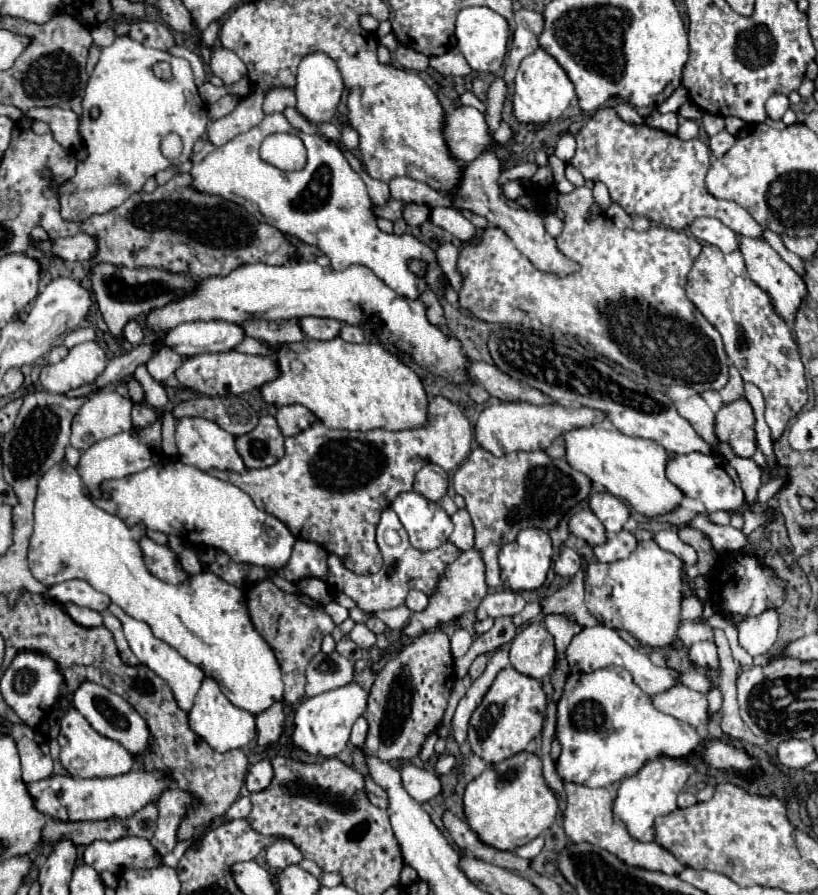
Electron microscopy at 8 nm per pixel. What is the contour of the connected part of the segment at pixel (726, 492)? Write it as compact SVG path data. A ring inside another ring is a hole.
M689 452L689 454L671 454L667 460L667 478L687 496L693 500L703 502L707 512L739 512L743 506L747 508L745 494L741 488L741 480L731 464L721 454L703 454L703 452Z

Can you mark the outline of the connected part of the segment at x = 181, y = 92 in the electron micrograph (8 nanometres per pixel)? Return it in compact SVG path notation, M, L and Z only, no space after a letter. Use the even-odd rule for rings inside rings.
M129 36L115 38L111 46L101 50L99 62L85 88L79 134L87 144L87 158L77 160L75 176L59 186L61 218L79 222L79 214L83 220L121 206L131 194L141 192L145 182L159 170L185 163L195 142L205 134L207 120L207 106L197 94L187 60L175 58L163 50L147 48ZM159 60L171 64L171 80L161 80L153 74L151 66ZM91 108L101 110L97 120L89 118ZM169 132L175 132L185 140L180 162L167 160L159 150L163 136Z

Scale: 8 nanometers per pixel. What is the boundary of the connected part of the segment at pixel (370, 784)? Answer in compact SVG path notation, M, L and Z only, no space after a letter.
M365 776L365 792L367 792L367 798L371 800L371 804L379 806L379 808L387 808L387 792L375 784L369 776Z

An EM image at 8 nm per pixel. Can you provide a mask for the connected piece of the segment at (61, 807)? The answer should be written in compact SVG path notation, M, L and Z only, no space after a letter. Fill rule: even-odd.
M133 768L127 774L113 776L113 778L73 778L73 776L51 776L39 782L29 784L29 792L35 798L37 810L45 812L47 816L55 816L59 820L107 820L109 816L131 816L133 812L141 810L145 804L155 802L157 796L169 786L169 780L165 774L157 770L145 770Z

